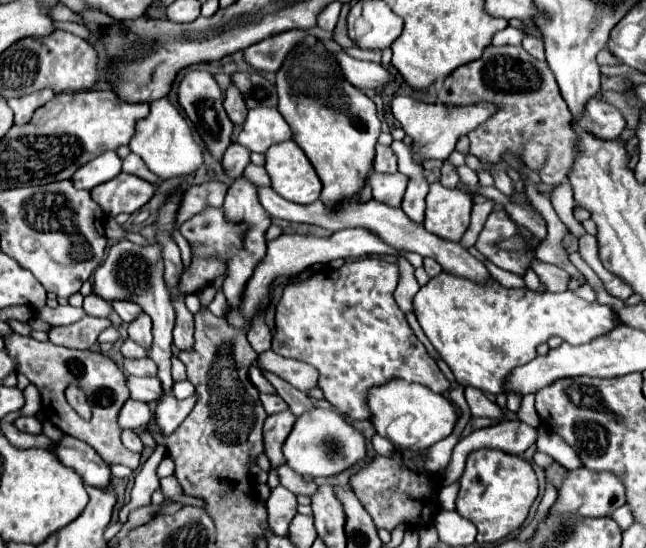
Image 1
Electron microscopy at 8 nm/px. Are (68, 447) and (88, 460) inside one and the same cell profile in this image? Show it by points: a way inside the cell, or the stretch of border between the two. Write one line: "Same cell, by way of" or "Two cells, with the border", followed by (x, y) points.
Same cell, by way of (77, 460)

